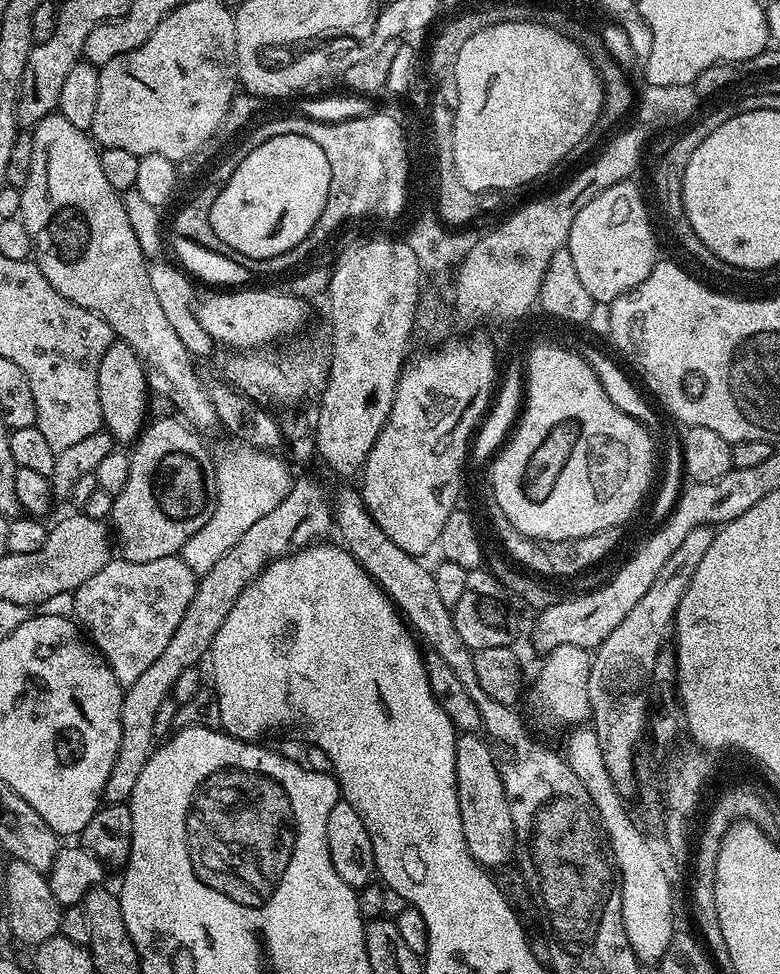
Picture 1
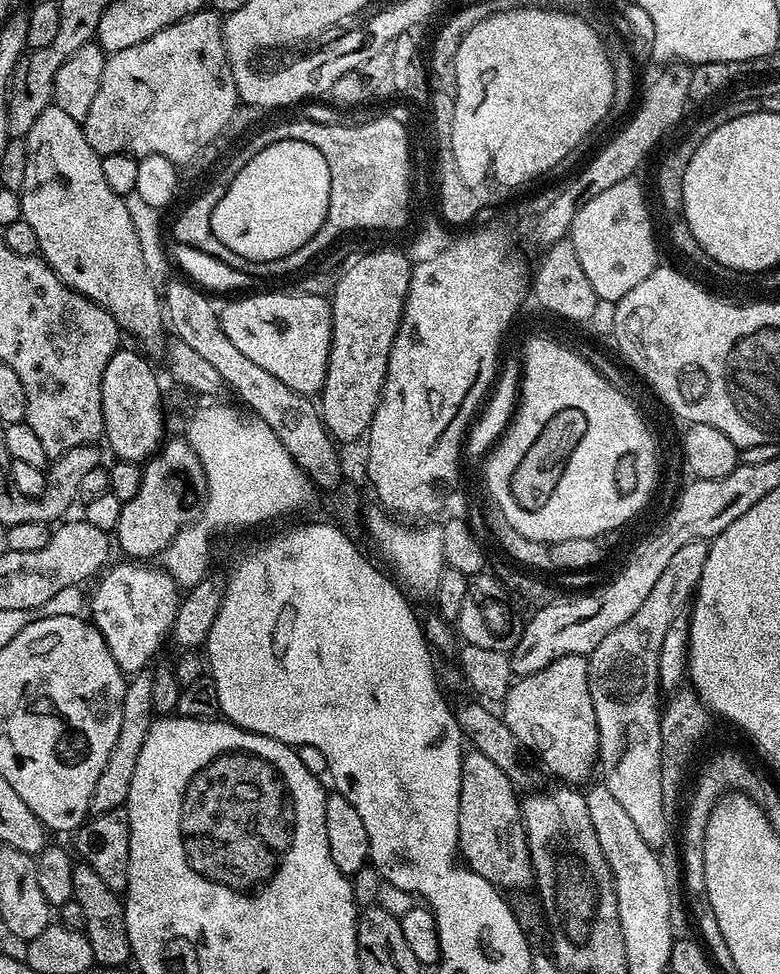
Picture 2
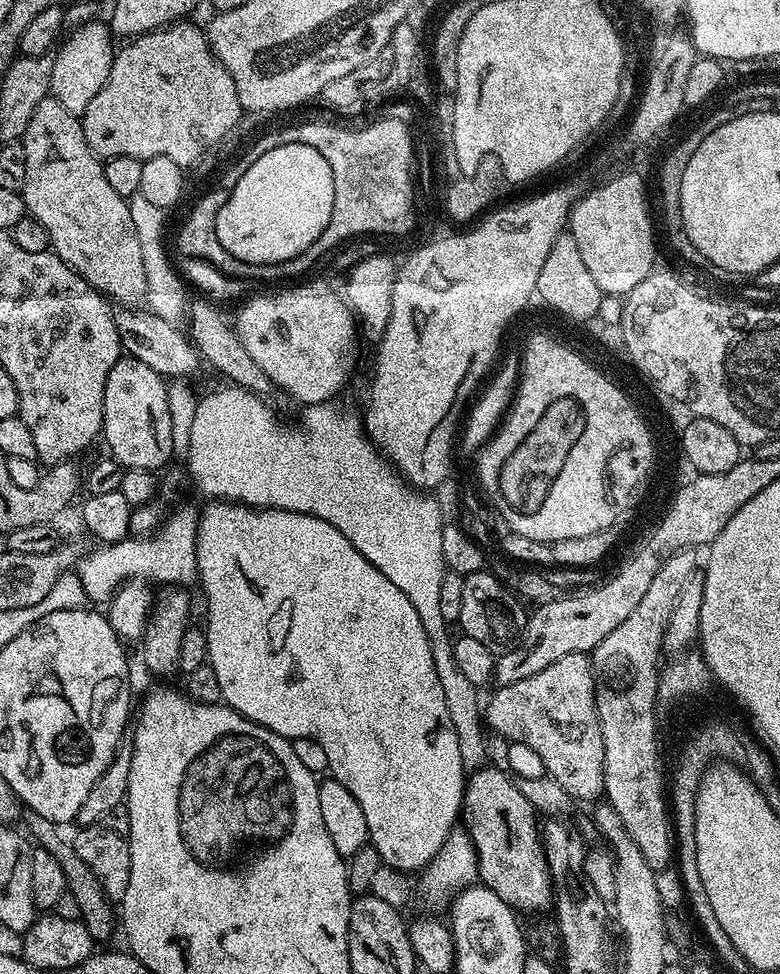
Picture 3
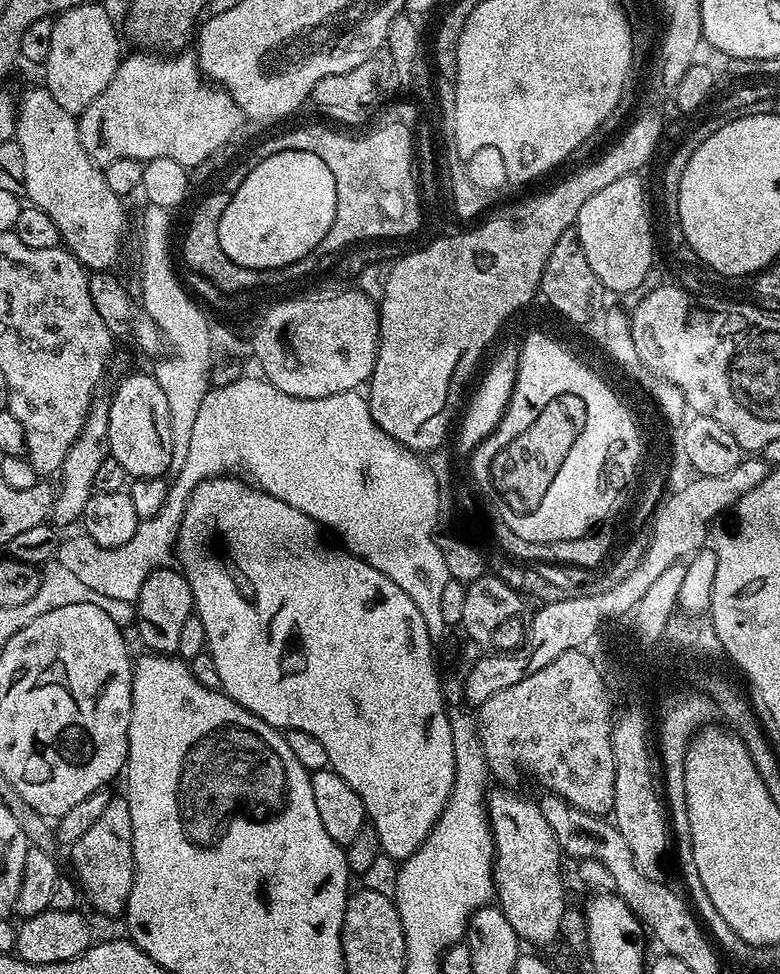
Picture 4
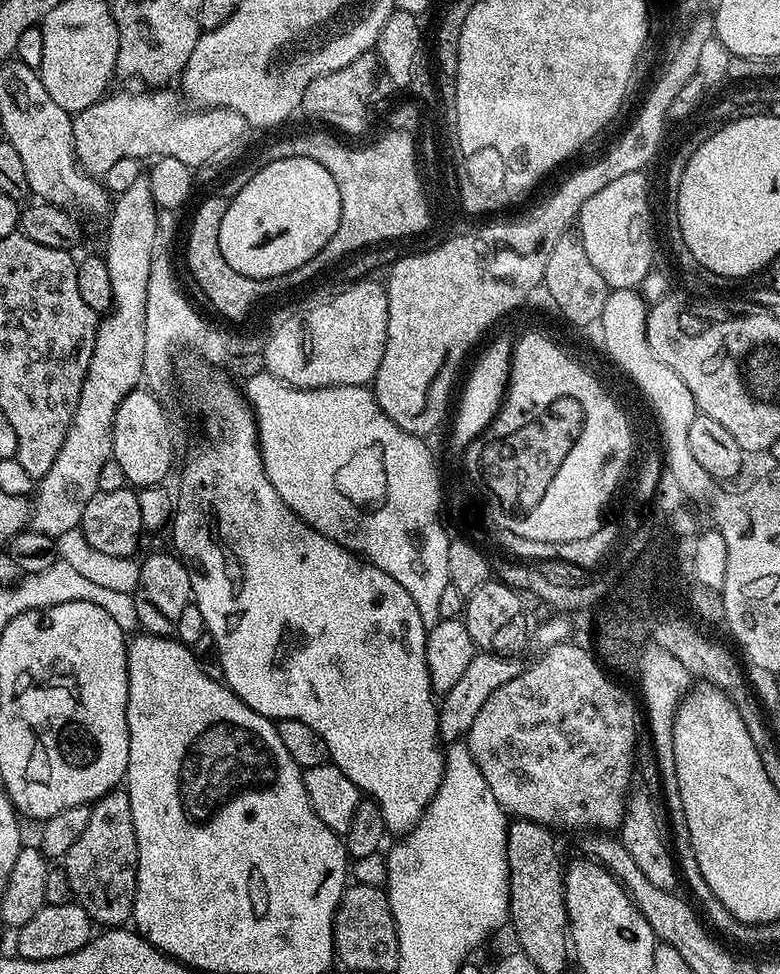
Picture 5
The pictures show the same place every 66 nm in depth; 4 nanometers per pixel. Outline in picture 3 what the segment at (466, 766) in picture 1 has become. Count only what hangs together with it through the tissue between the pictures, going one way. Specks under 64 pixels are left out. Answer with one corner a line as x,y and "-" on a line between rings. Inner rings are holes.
485,766
467,777
462,828
476,851
479,883
494,890
517,913
544,914
553,907
554,885
544,857
542,824
537,811
518,790
516,780
503,771
500,766

